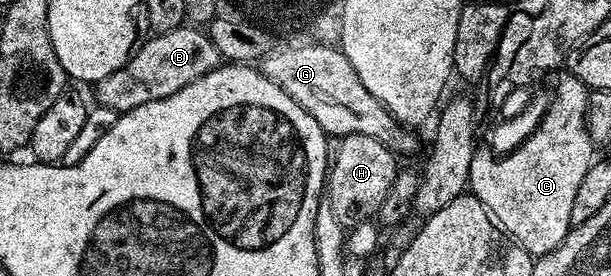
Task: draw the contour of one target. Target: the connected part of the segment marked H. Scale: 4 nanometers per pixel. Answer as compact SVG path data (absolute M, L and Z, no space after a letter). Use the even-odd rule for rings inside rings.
M367 134L341 136L337 144L340 145L337 148L335 145L326 177L326 199L340 224L355 226L375 217L380 211L390 190L390 182L396 177L398 160L387 144Z

